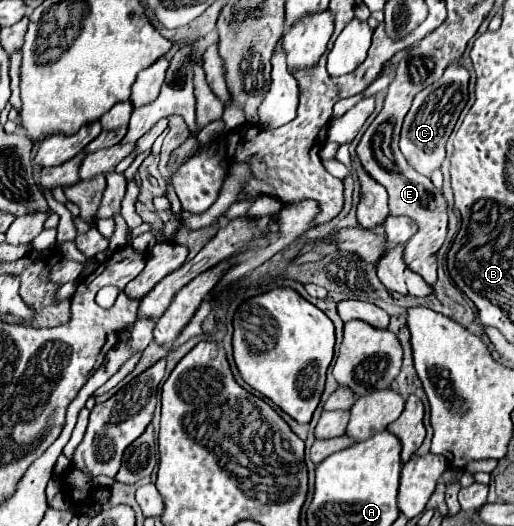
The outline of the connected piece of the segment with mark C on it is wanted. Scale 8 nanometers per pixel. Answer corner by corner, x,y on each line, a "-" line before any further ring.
451,63
439,81
435,81
427,89
423,89
413,99
413,105
411,105
411,109
403,121
399,145
401,145
403,153
407,155
407,161
419,173
431,175
437,167
441,167
441,163
445,159
447,137
451,135
459,113
467,105
467,85
469,85
469,71
459,63

